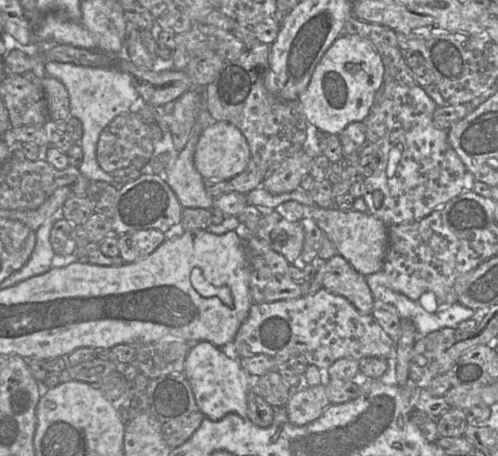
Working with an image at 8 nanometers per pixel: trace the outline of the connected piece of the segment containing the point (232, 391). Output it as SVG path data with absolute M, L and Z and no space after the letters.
M200 341L190 345L183 374L204 417L219 421L225 415L235 413L242 418L247 418L247 397L251 390L252 379L243 370L239 360L227 357L221 348L208 341Z

